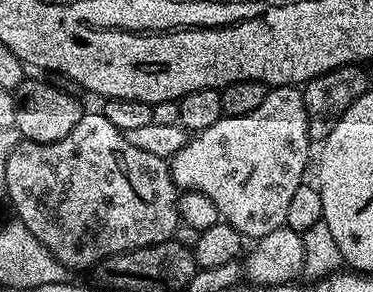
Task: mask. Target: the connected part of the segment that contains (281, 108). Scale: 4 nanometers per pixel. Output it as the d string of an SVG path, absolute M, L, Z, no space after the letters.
M276 86L267 89L264 96L264 104L260 104L260 108L256 108L256 112L248 112L248 116L232 116L231 118L223 116L216 124L212 124L212 128L195 133L187 141L186 146L180 148L180 152L176 152L173 158L169 159L170 179L174 181L174 185L178 187L179 191L195 190L203 194L208 200L212 200L214 207L218 209L218 216L221 221L226 222L232 228L236 228L247 239L257 240L268 236L268 232L286 225L288 200L292 200L292 195L296 193L296 188L303 185L305 178L302 177L306 174L306 161L310 158L310 145L312 145L310 137L310 115L306 113L306 109L304 108L301 89L296 86Z

